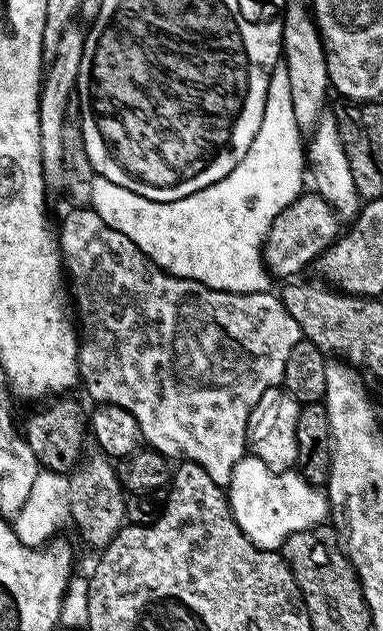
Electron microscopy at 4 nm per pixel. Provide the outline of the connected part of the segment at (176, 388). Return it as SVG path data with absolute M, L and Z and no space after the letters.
M72 207L67 210L69 213L65 215L64 222L58 225L58 240L60 248L64 254L64 263L66 266L66 277L70 282L70 297L74 302L74 313L78 318L78 336L80 339L80 381L82 389L93 397L93 402L102 405L117 405L126 411L130 411L130 415L134 415L134 419L138 419L138 427L142 431L145 442L156 452L164 454L169 459L179 459L180 461L193 461L198 463L210 475L210 479L214 479L214 483L218 483L221 487L227 487L232 478L234 467L246 455L246 446L248 443L248 420L254 411L254 407L258 407L258 399L262 399L262 395L266 395L268 389L277 388L283 382L284 368L286 367L286 358L289 357L290 351L294 348L294 343L298 343L302 339L302 334L298 323L294 323L294 315L290 315L290 311L286 311L286 307L280 302L279 296L275 292L266 293L231 293L230 291L222 291L221 289L211 289L197 281L191 281L185 277L175 277L170 275L165 269L159 269L146 254L144 254L138 246L130 243L130 239L126 239L126 235L122 235L122 231L114 231L114 227L110 227L100 216L95 213L91 207Z

